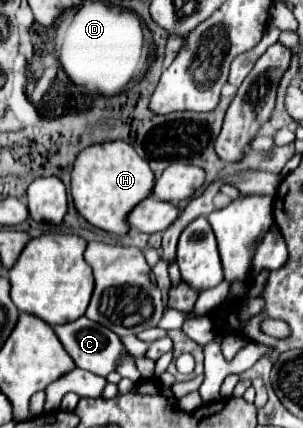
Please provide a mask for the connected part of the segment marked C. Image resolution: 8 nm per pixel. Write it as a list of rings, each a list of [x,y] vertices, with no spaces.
[[[81,316],[73,322],[67,322],[67,324],[59,324],[59,326],[53,326],[55,334],[59,336],[61,344],[65,346],[65,352],[71,356],[71,360],[75,362],[77,368],[83,368],[83,370],[89,370],[97,376],[107,376],[109,372],[115,370],[117,366],[117,360],[119,356],[125,352],[125,346],[121,344],[119,336],[109,332],[109,328]]]

